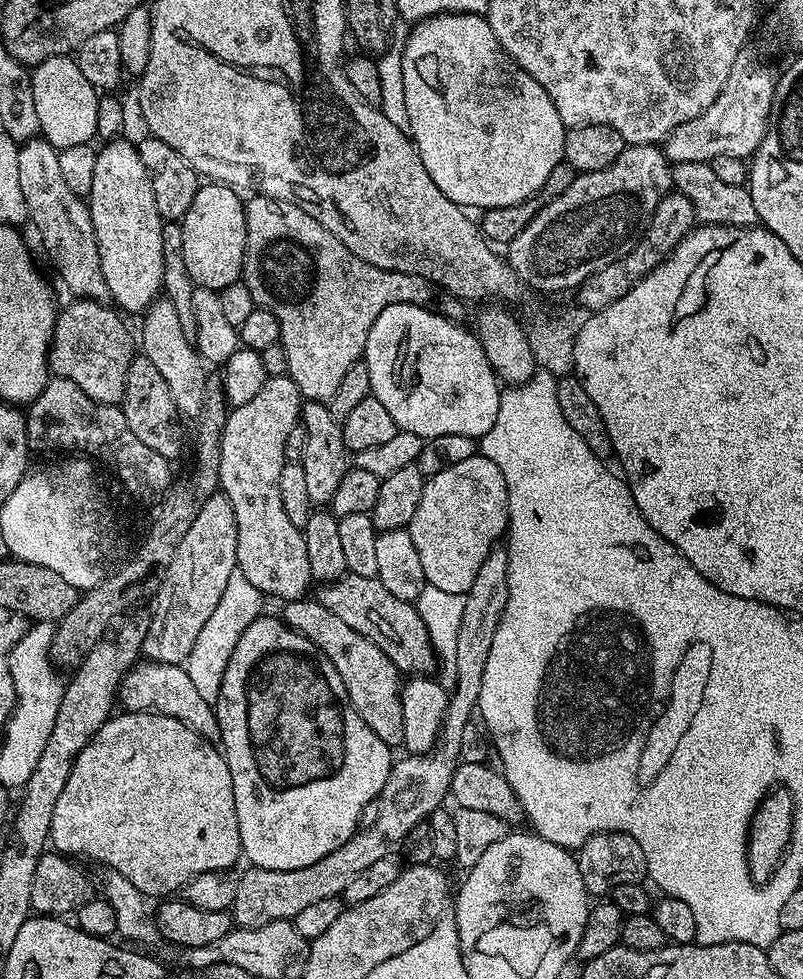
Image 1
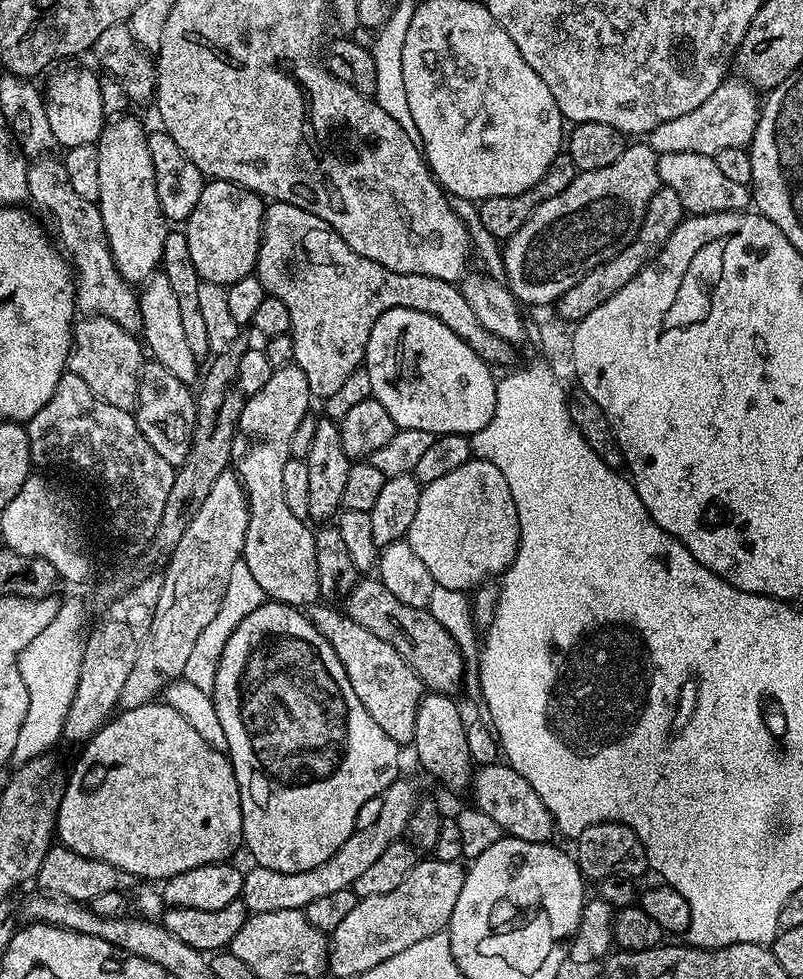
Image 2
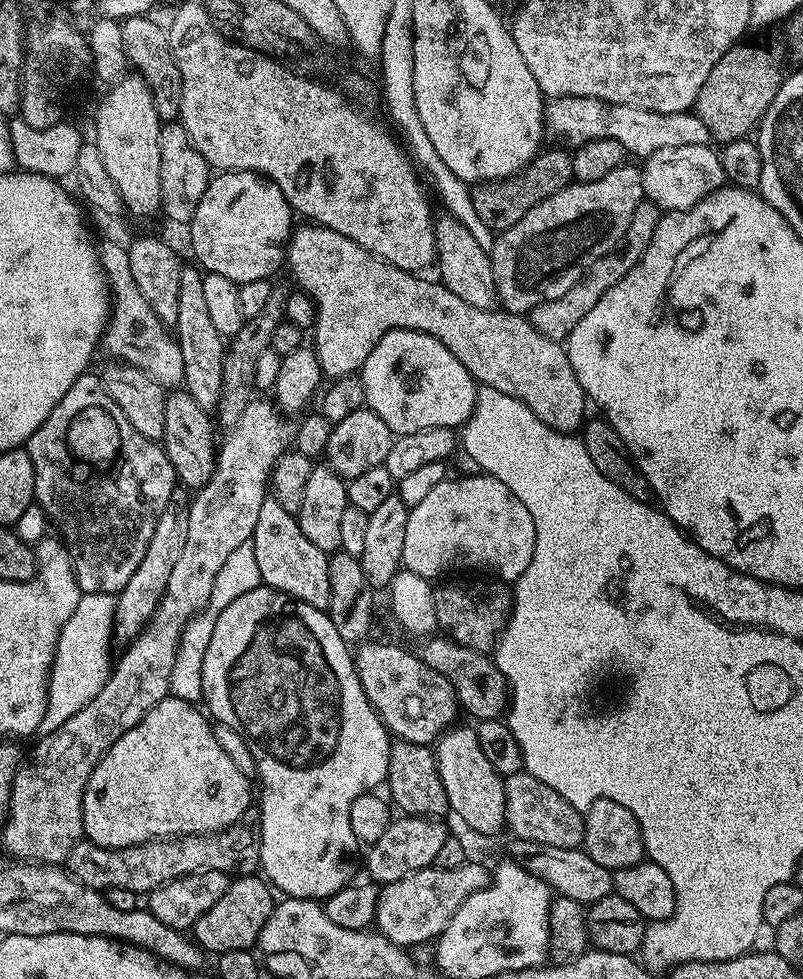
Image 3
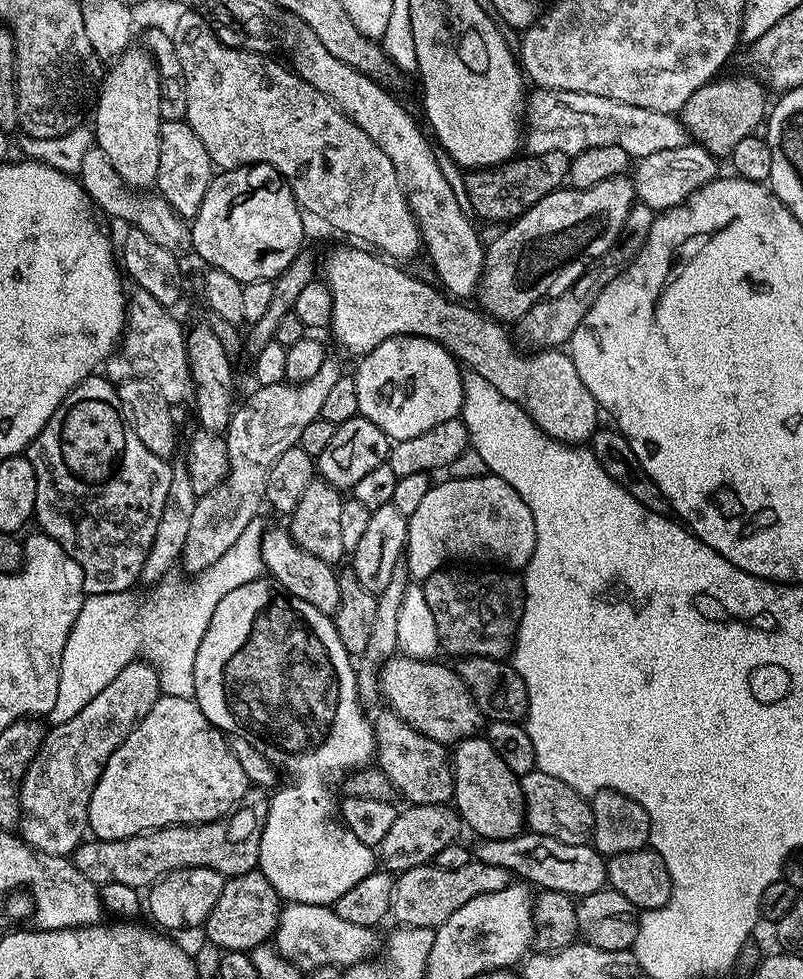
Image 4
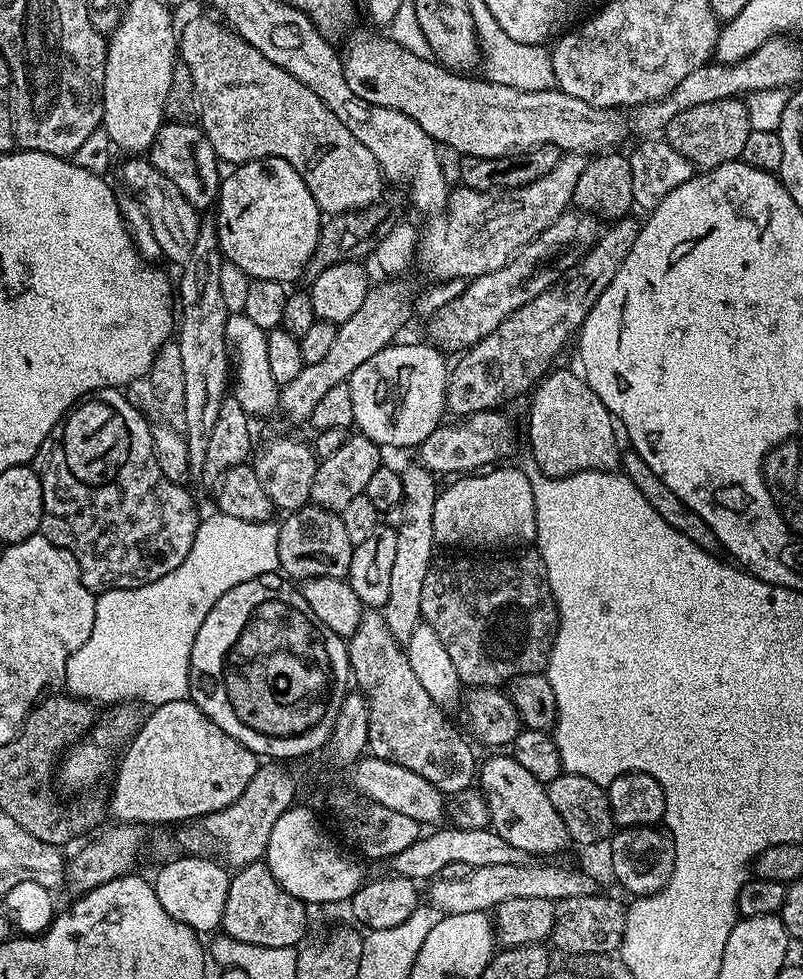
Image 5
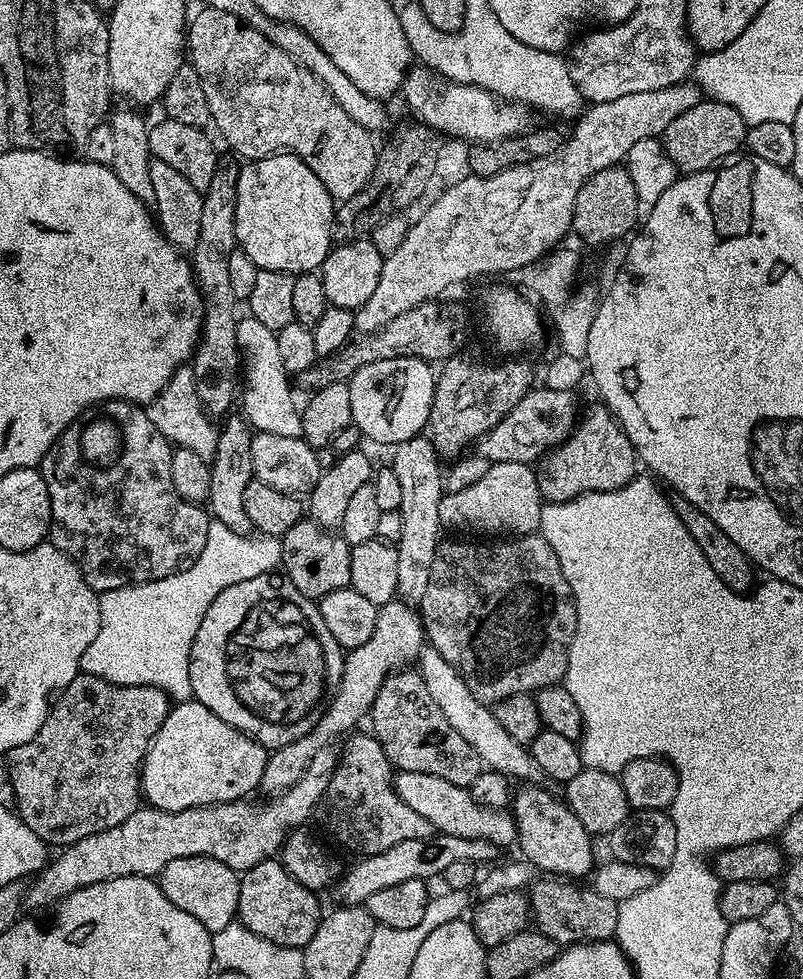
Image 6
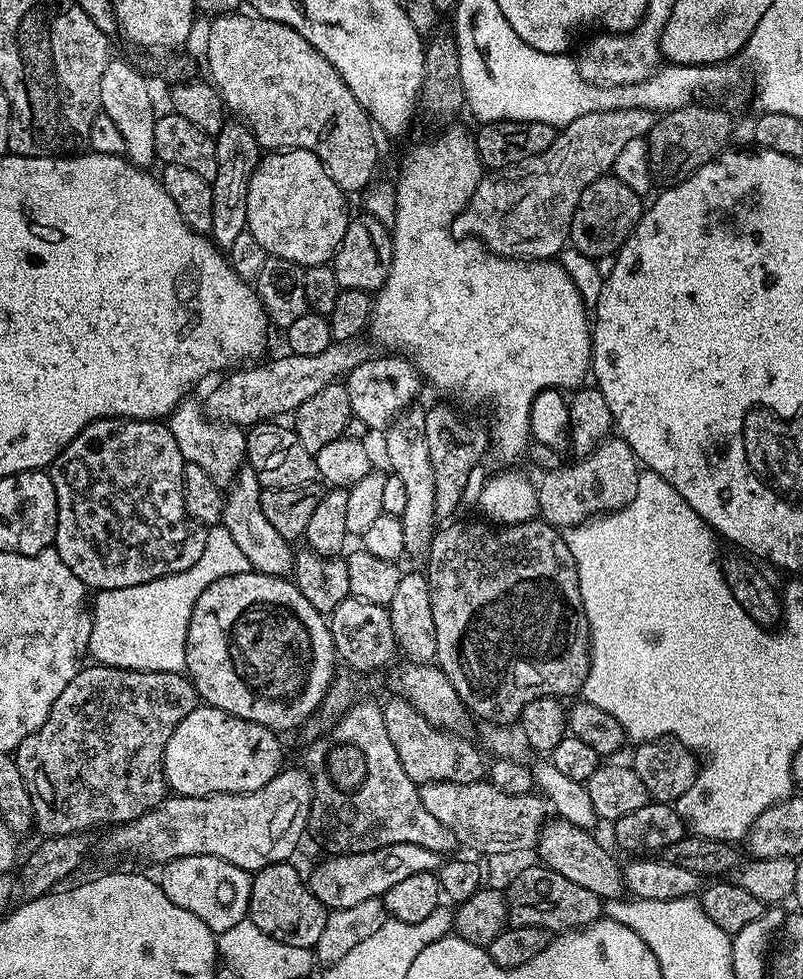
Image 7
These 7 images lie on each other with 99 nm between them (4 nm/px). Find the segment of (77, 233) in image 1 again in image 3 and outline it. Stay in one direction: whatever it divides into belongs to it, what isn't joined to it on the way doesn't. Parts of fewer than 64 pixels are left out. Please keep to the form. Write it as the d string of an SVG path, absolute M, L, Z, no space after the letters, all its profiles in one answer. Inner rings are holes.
M112 240L99 242L98 261L110 293L110 323L106 328L106 340L116 348L132 348L131 363L153 376L160 385L179 385L184 379L182 350L156 317L154 310L150 310L146 298L142 298L142 290L138 290L138 282L134 282L134 274L130 274L127 247L123 243L115 244Z

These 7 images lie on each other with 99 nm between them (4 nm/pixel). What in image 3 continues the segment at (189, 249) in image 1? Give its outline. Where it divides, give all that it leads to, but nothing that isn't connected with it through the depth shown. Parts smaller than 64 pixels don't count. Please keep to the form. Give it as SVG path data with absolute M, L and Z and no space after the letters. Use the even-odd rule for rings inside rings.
M220 172L209 179L206 194L198 202L192 219L192 256L204 272L222 274L235 284L269 279L286 256L286 239L294 213L288 199L271 180L254 172Z

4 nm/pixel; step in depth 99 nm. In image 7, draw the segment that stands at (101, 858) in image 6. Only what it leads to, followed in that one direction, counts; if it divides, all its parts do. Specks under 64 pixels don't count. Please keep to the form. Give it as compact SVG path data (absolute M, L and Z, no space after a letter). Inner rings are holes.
M285 767L266 786L253 792L215 792L209 796L169 795L161 804L128 824L118 824L104 840L104 848L110 855L133 852L140 860L153 860L163 866L183 856L213 856L222 858L249 874L261 872L271 864L283 864L293 859L296 847L304 832L309 831L308 819L312 809L312 777L303 767Z

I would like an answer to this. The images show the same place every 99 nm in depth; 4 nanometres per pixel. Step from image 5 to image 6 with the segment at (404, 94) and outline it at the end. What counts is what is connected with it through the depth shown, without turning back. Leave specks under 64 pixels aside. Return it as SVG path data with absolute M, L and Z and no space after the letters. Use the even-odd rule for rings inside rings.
M423 66L413 67L404 77L403 96L417 121L445 137L457 136L472 144L493 144L502 138L527 132L530 127L530 112L527 107L514 104L511 100L502 100L493 92L487 92L485 88L473 84L445 82L431 68Z

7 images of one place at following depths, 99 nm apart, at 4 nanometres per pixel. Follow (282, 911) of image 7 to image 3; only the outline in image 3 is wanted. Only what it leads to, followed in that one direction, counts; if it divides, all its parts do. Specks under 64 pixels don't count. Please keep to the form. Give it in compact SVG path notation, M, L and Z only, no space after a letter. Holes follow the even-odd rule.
M259 875L235 877L229 883L226 894L222 894L222 898L218 898L218 902L214 902L214 906L210 906L210 910L206 910L206 914L196 920L196 943L208 954L219 954L239 948L251 949L257 943L260 930L274 907L271 890L273 891Z

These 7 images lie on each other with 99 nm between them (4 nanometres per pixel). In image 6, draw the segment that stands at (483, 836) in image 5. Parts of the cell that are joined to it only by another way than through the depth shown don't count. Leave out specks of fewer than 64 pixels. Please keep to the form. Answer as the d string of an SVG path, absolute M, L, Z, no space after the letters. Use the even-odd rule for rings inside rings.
M433 834L425 840L414 842L398 842L390 850L382 850L382 854L359 857L348 869L339 873L334 887L331 889L335 903L340 906L364 906L377 890L386 890L386 886L398 886L398 882L411 880L431 881L431 876L443 877L444 871L454 862L470 862L475 866L487 865L495 861L498 849L490 841L482 838L450 837Z

